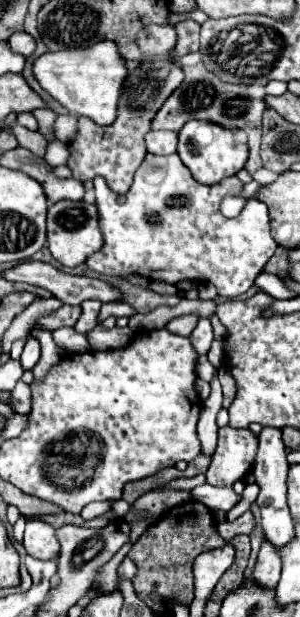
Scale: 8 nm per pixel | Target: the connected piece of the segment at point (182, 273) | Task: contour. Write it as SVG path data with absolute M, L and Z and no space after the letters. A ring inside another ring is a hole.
M147 153L145 159L143 159L143 163L141 163L141 167L139 167L137 173L135 173L135 181L133 181L131 189L129 189L125 195L117 195L115 191L111 191L109 185L107 185L107 181L105 181L103 177L95 177L95 179L93 179L93 185L95 185L95 193L97 193L97 209L99 209L99 221L101 221L101 233L103 233L105 245L103 245L103 251L99 251L97 255L91 255L85 263L87 263L93 271L97 271L97 273L101 273L101 275L117 275L117 277L141 275L141 277L147 277L149 281L163 281L163 283L179 283L179 281L183 281L183 279L187 279L187 281L209 281L209 283L213 283L213 285L217 287L217 293L219 293L221 297L233 299L233 297L243 295L243 293L253 285L255 277L263 271L265 263L269 261L269 257L271 257L271 255L275 253L275 249L277 249L277 243L275 243L275 239L271 237L271 229L269 229L267 205L265 205L263 201L259 201L259 199L255 199L255 197L249 197L249 199L245 201L243 211L241 211L237 217L227 219L227 217L219 211L219 205L221 205L221 201L223 201L227 195L241 195L243 183L241 183L237 177L227 177L227 179L223 179L221 183L211 185L211 187L209 187L209 185L201 185L201 183L197 183L197 181L191 177L189 169L183 165L183 161L179 159L177 153L173 153L173 155L151 155L151 153Z

